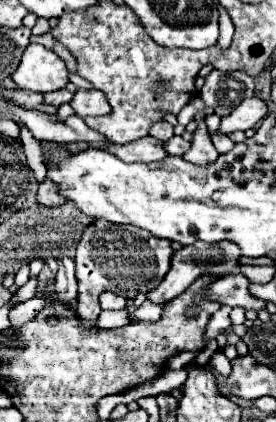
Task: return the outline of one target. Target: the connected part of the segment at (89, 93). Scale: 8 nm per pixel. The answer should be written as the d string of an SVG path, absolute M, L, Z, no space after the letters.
M77 90L75 98L71 100L71 108L79 118L111 114L111 106L101 90Z

